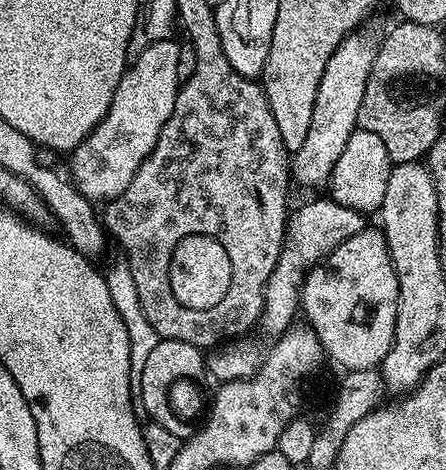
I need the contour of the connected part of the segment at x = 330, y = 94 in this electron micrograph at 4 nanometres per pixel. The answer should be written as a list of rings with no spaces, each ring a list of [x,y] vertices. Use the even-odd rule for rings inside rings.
[[[367,30],[350,33],[343,38],[340,46],[328,58],[328,66],[324,66],[324,74],[320,77],[320,90],[316,90],[316,106],[312,106],[312,126],[308,130],[308,138],[304,138],[304,146],[292,154],[292,176],[306,188],[318,188],[327,183],[336,166],[336,158],[344,154],[344,146],[348,146],[348,138],[358,128],[360,102],[364,102],[364,86],[368,86],[368,74],[372,70],[372,62],[376,62],[379,37]]]

